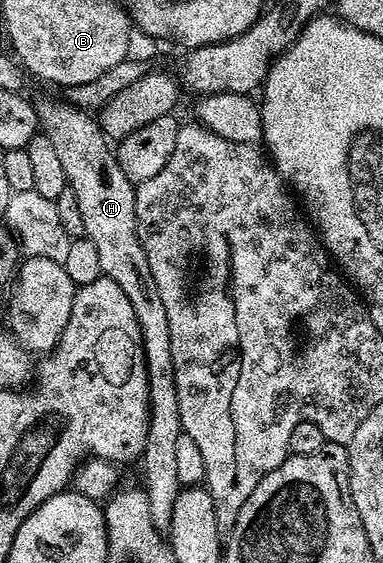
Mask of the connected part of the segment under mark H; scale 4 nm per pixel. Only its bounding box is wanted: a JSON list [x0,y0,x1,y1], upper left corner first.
[36,97,182,533]

